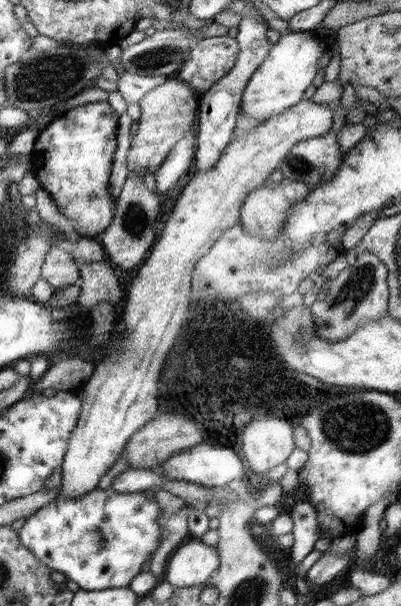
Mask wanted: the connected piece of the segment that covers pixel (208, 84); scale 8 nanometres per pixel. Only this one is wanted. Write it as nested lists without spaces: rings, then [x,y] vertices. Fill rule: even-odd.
[[[234,33],[201,39],[178,68],[176,78],[183,80],[200,95],[209,91],[226,76],[239,54]]]

